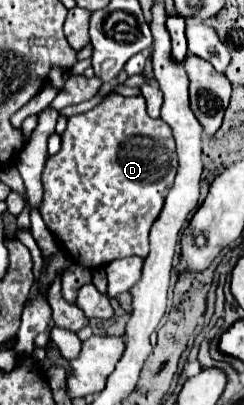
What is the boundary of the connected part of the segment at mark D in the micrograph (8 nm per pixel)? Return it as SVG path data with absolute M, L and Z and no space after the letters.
M110 92L90 112L68 118L68 126L62 134L62 148L58 154L48 156L42 172L44 198L40 214L48 230L60 240L60 246L64 246L70 258L80 266L102 268L116 258L144 258L148 254L148 232L162 210L166 192L172 188L176 170L178 154L170 126L146 114L144 96L128 98Z

